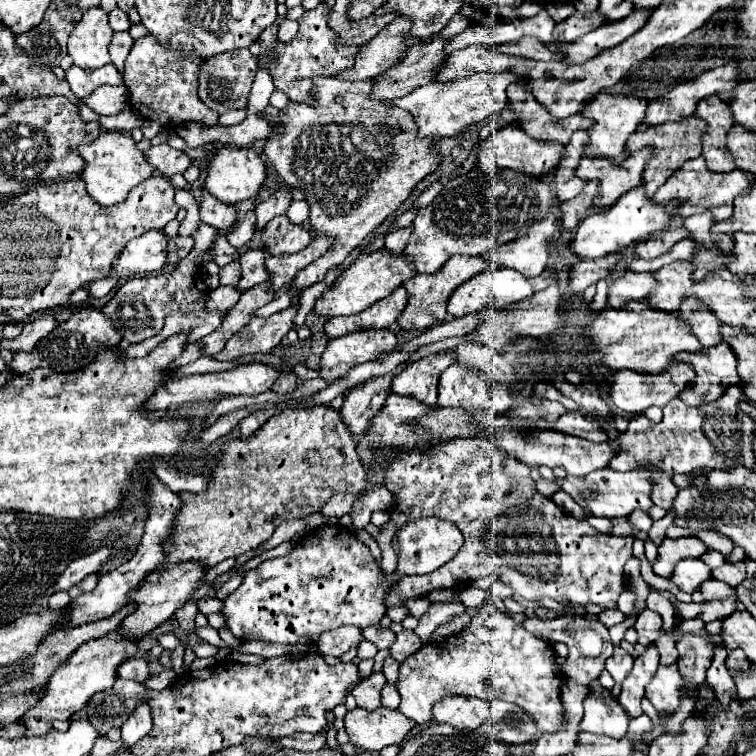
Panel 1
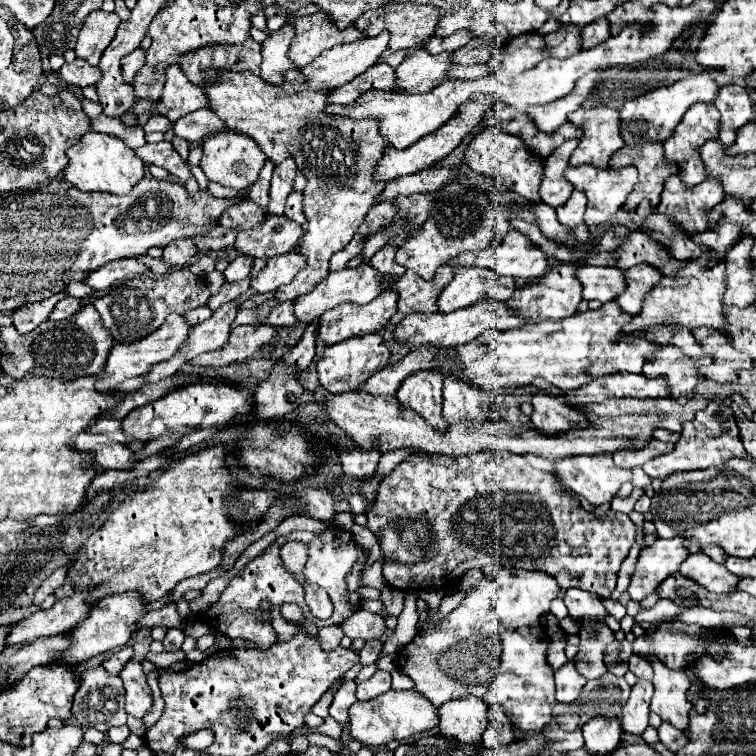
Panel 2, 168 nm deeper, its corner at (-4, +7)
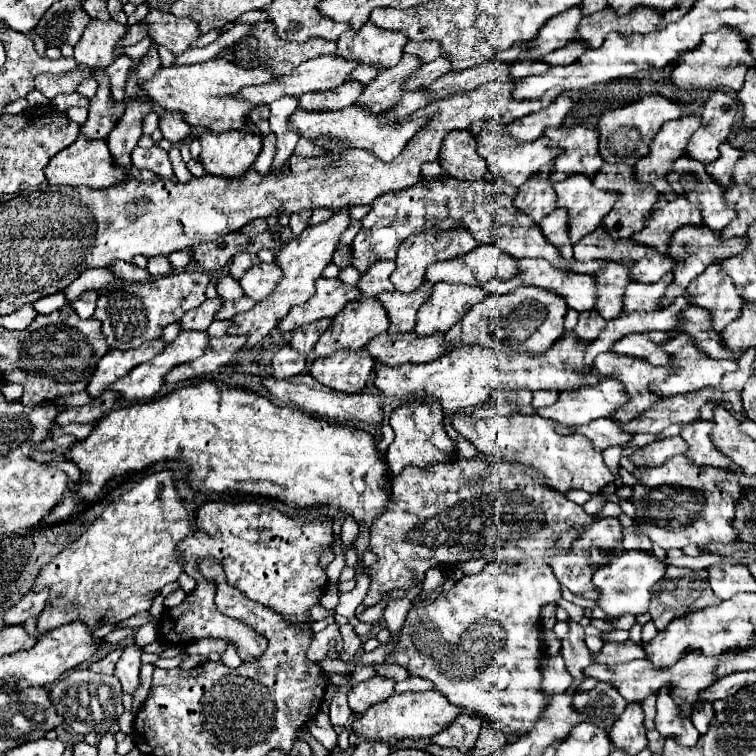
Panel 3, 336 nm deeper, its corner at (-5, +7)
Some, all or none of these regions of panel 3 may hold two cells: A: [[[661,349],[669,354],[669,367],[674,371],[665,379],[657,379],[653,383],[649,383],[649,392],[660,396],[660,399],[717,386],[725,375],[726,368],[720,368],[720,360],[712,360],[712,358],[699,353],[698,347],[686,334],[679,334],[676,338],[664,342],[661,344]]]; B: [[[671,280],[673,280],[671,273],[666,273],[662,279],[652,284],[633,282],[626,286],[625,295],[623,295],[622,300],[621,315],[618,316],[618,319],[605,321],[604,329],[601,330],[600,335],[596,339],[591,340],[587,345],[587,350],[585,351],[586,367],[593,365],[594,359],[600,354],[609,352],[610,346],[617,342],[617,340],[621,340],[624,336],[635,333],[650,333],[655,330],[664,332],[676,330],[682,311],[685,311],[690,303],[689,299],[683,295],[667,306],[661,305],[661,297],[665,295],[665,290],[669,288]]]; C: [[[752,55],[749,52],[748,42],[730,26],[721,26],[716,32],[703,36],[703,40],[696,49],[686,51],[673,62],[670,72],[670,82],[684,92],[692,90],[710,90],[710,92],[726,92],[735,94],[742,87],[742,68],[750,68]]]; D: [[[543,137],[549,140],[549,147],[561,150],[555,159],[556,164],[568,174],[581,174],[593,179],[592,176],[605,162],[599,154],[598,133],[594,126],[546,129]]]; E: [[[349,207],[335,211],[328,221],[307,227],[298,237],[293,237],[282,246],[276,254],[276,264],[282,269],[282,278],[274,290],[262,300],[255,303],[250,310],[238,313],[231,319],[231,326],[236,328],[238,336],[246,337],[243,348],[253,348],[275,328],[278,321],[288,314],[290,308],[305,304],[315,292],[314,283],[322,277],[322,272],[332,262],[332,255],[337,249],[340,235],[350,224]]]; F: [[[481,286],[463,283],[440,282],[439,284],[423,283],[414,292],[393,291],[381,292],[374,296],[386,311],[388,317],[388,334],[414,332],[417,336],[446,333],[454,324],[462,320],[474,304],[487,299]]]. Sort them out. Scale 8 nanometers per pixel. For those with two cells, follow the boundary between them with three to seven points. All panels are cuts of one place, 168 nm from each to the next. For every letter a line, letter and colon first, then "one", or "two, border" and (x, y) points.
A: one
B: one
C: one
D: one
E: one
F: two, border (433, 284), (427, 298), (417, 310), (413, 331)

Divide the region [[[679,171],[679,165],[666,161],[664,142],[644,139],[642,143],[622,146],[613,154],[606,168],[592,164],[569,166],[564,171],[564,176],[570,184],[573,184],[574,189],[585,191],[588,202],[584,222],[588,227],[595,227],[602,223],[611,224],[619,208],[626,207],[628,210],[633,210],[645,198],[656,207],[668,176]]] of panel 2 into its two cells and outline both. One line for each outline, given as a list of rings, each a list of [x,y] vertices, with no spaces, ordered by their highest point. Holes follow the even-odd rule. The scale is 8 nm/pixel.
[[[648,139],[642,143],[622,146],[608,164],[608,167],[618,170],[628,166],[638,170],[636,187],[633,187],[625,201],[624,207],[628,210],[635,209],[645,198],[656,207],[668,176],[680,171],[679,165],[666,161],[664,142]]]
[[[581,164],[579,166],[569,166],[564,171],[566,180],[573,184],[574,189],[585,191],[588,199],[584,222],[588,227],[595,227],[602,223],[611,224],[619,208],[624,207],[627,195],[636,187],[638,182],[638,170],[636,167],[621,167],[620,170],[613,167],[599,168],[592,164]]]

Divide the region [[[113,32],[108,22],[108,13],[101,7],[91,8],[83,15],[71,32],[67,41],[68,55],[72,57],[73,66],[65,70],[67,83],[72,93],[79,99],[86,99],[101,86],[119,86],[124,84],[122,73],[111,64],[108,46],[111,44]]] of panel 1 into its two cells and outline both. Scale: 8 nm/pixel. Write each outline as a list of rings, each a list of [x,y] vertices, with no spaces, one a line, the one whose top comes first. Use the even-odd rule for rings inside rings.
[[[101,7],[91,8],[83,15],[67,41],[68,55],[82,69],[96,69],[110,63],[108,46],[113,32],[108,13]]]
[[[111,62],[96,69],[82,69],[77,65],[65,70],[67,83],[72,93],[79,99],[86,99],[101,86],[119,86],[124,84],[122,73],[115,70]]]

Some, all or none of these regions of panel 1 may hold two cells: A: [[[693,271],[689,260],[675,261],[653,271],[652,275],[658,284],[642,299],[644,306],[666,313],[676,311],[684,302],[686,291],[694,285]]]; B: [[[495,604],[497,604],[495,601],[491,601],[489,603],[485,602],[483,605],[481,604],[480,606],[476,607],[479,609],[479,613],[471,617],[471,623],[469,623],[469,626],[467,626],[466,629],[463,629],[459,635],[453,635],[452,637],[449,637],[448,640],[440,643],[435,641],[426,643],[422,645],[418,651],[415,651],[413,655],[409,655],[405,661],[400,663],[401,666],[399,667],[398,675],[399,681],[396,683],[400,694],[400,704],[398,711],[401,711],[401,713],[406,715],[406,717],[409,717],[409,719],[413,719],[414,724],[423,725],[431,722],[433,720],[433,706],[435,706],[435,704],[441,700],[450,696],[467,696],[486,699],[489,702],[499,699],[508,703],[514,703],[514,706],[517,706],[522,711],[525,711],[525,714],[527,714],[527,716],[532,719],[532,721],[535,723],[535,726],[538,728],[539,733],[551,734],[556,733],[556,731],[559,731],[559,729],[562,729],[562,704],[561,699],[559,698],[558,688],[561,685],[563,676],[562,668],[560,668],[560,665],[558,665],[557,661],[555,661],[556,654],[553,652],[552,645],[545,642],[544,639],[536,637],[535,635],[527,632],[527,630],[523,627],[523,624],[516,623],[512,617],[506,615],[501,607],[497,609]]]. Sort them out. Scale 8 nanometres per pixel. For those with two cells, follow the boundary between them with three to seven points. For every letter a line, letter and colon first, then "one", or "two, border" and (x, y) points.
A: one
B: one

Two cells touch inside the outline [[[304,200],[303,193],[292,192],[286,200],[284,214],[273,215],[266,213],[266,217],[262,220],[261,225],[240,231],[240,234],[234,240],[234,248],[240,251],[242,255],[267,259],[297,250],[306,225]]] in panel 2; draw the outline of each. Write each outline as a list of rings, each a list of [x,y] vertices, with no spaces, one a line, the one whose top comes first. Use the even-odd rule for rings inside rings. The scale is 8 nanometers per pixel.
[[[292,192],[286,200],[285,216],[288,216],[293,223],[306,225],[306,214],[304,209],[304,194],[301,192]]]
[[[266,213],[261,225],[240,231],[234,248],[252,258],[273,258],[298,249],[305,226],[293,223],[284,214]]]

